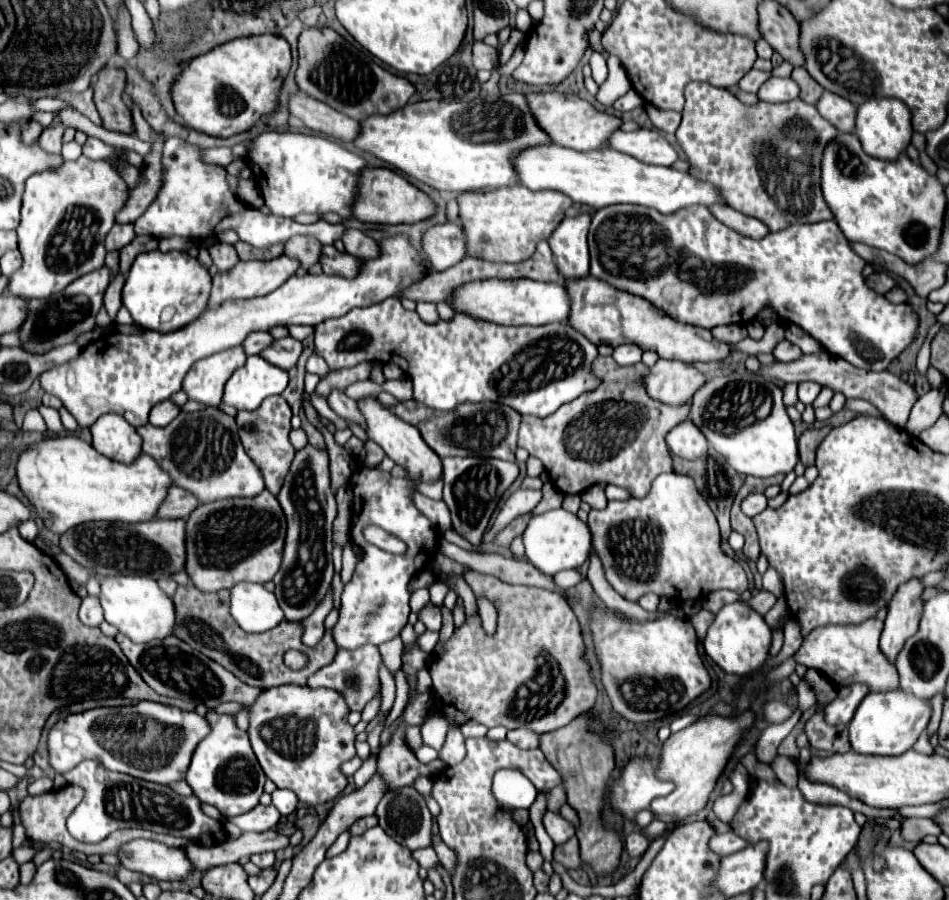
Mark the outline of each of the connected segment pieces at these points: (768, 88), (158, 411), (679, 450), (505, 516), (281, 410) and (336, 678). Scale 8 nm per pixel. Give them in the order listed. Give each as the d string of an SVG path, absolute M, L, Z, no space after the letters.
M772 76L758 90L758 98L764 100L764 102L766 100L768 102L788 102L788 100L794 100L798 96L800 96L800 88L792 78L776 78L776 76Z
M166 400L166 402L158 404L156 408L152 408L152 412L150 412L150 422L152 422L154 426L166 426L178 412L180 412L180 406L176 406L176 404L172 404L170 400Z
M690 420L672 428L666 436L666 444L672 454L684 460L698 460L700 456L704 456L704 452L708 452L708 442L704 434Z
M522 488L516 490L516 492L504 502L502 510L500 510L498 516L496 516L496 522L494 522L492 530L486 532L484 542L490 544L498 528L510 524L514 518L518 518L518 516L522 516L522 514L532 512L540 500L542 500L542 490L522 490Z
M270 396L262 402L260 408L256 408L252 412L242 410L236 414L236 424L238 424L238 434L242 440L242 446L244 446L246 454L260 468L266 490L270 490L274 496L278 494L278 490L284 482L284 476L290 468L290 462L294 458L294 452L296 452L288 440L288 432L292 430L290 418L292 418L292 410L282 396Z
M362 646L358 650L338 650L332 664L320 668L308 678L310 688L332 688L340 692L350 708L350 712L362 712L364 706L380 692L380 664L382 654L376 646Z

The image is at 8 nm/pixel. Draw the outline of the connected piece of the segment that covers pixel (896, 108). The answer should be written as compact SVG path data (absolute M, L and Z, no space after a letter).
M872 98L858 106L856 112L856 128L858 140L862 142L864 152L882 160L896 160L900 152L910 144L912 124L910 124L910 110L904 102L896 98Z

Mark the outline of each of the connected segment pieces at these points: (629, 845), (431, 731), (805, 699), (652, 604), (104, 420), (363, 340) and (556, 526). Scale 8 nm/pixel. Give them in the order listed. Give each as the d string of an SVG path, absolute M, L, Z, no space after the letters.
M630 834L628 838L626 838L626 852L628 852L628 856L642 856L644 852L646 852L646 848L648 848L648 840L644 838L644 836L640 836L640 834Z
M430 714L430 718L420 728L424 744L428 744L436 750L440 750L440 746L444 744L446 730L448 730L448 720L444 720L444 716L440 716L440 714Z
M802 680L800 684L798 684L798 700L800 700L800 710L804 712L804 710L808 710L814 702L816 702L816 692L814 692L814 688L810 686L810 682L806 682L806 680Z
M648 593L638 600L638 604L646 611L653 612L658 610L660 602L659 596L654 593Z
M104 414L90 426L92 432L92 446L100 450L100 454L130 464L142 450L140 450L140 436L136 428L132 428L124 418L116 414Z
M386 298L384 302L368 308L354 308L346 316L324 320L314 328L314 334L316 352L328 362L330 370L352 368L364 360L392 360L410 376L410 380L414 378L414 400L442 412L450 412L464 402L496 402L508 404L520 414L546 418L562 404L572 402L600 384L600 378L592 372L592 360L598 356L598 346L592 344L584 334L576 332L570 324L502 326L472 318L468 314L454 314L450 322L438 320L434 324L426 324L416 312L404 310L398 298Z
M564 508L550 510L540 516L532 516L522 538L526 546L526 558L530 560L532 566L536 566L546 576L554 576L570 568L580 568L592 548L588 526L576 514L570 514Z

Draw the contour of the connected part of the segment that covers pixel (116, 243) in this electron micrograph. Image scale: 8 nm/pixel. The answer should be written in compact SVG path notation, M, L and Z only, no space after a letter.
M114 224L114 228L108 232L106 242L104 242L104 244L106 244L106 250L110 252L110 250L120 250L120 248L124 248L134 236L136 236L136 234L134 234L132 224L124 224L124 226Z

